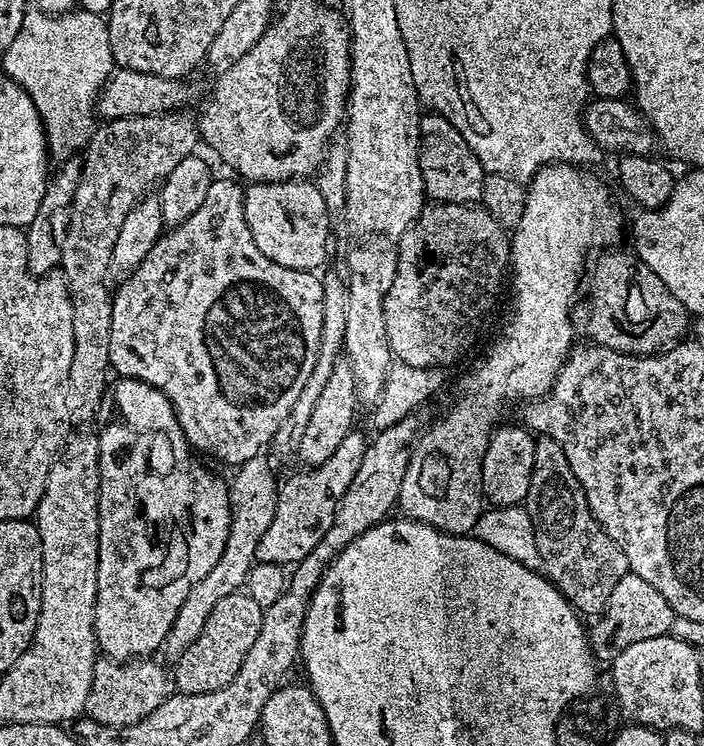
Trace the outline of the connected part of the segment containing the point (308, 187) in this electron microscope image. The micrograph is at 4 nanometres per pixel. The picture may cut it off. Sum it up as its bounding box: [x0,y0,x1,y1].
[244,178,332,272]

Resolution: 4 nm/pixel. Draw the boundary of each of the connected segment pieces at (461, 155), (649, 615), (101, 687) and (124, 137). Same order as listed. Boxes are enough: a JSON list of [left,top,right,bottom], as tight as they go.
[[420,114,485,204],[586,572,677,662],[84,658,170,728],[60,110,201,426]]

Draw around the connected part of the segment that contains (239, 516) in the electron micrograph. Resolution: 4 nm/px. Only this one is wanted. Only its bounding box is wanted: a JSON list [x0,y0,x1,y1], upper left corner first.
[162,455,278,662]

